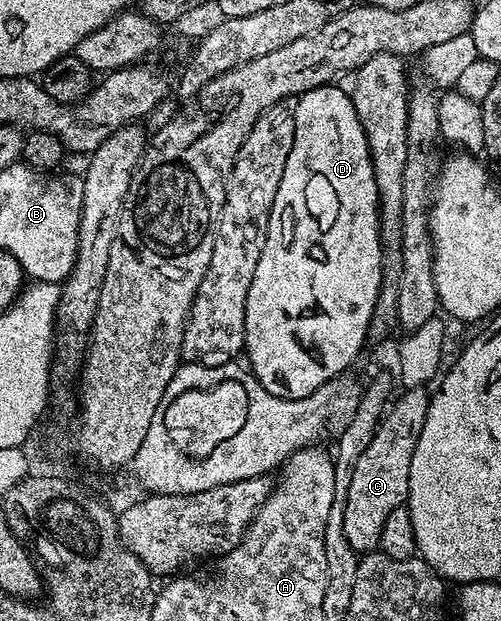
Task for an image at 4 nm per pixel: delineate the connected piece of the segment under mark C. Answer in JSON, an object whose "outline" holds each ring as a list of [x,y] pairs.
{"outline":[[[421,386],[408,388],[399,396],[400,393],[391,401],[390,407],[385,411],[384,419],[376,427],[376,433],[370,446],[366,446],[366,450],[362,450],[362,458],[358,458],[358,462],[354,466],[354,474],[350,478],[350,490],[344,511],[344,533],[346,542],[350,542],[350,546],[358,554],[367,554],[379,549],[382,526],[386,523],[386,518],[408,499],[410,458],[414,458],[414,446],[418,446],[418,434],[422,434],[422,425],[426,422],[430,392],[427,387]]]}

